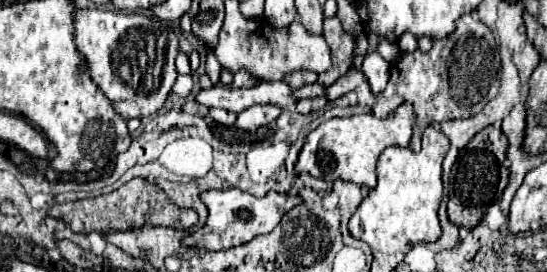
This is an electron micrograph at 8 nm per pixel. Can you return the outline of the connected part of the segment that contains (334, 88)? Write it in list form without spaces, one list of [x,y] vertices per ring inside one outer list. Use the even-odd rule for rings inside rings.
[[[361,33],[361,35],[357,37],[357,49],[354,49],[353,69],[350,69],[346,75],[339,78],[337,83],[333,83],[333,85],[327,89],[325,95],[329,97],[329,101],[333,101],[333,99],[349,93],[349,91],[353,91],[353,89],[365,79],[361,70],[363,57],[365,57],[365,49],[367,49],[367,37],[365,37],[365,33]]]

